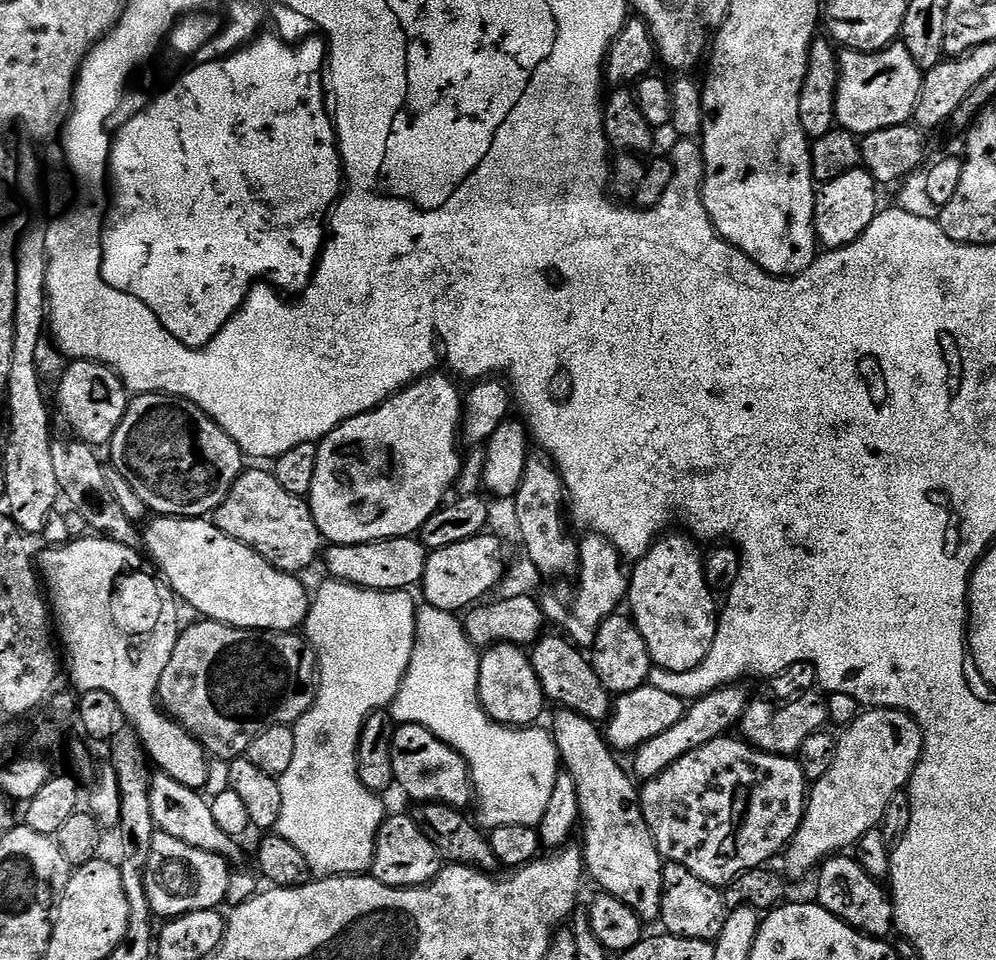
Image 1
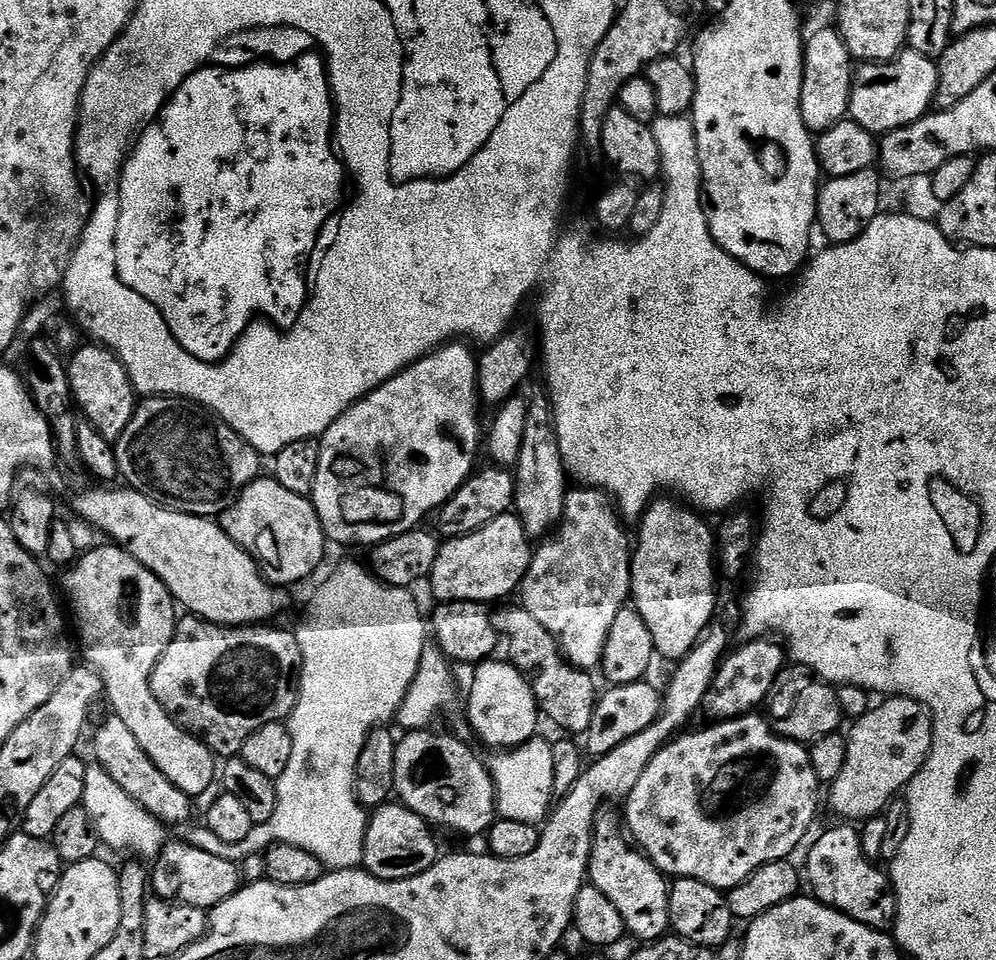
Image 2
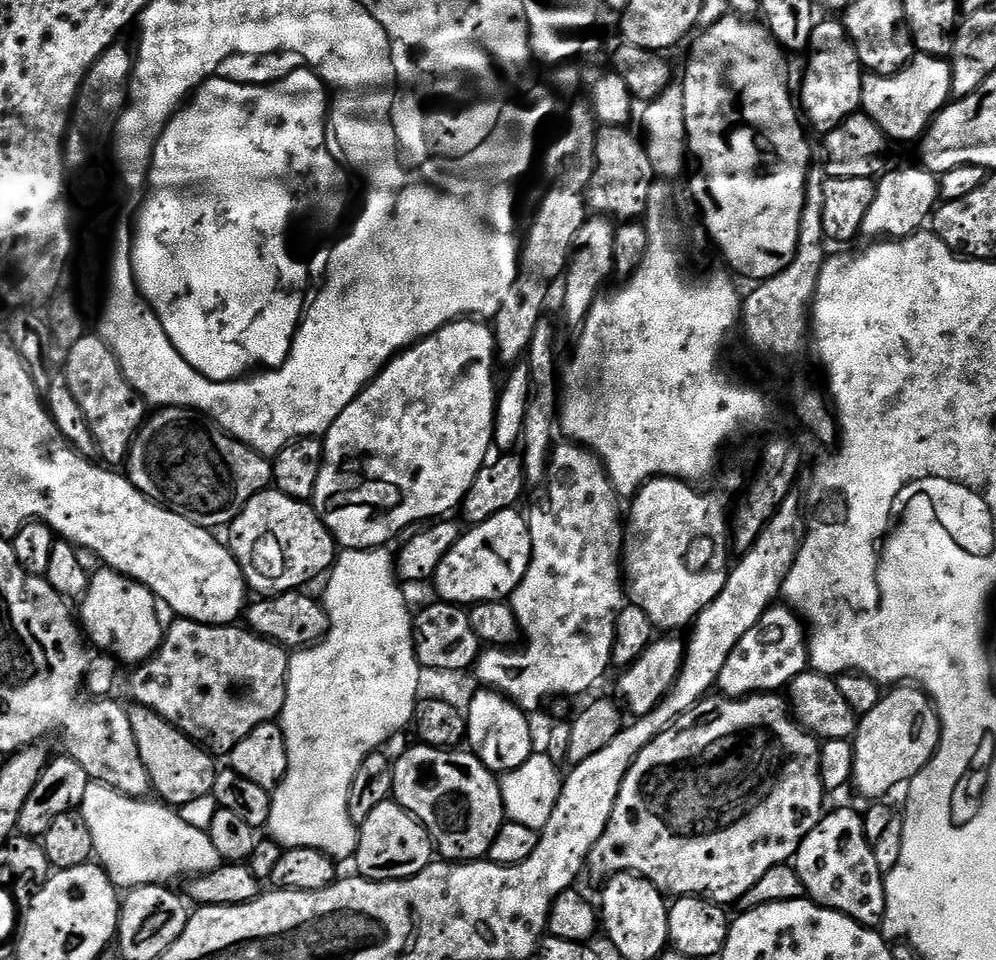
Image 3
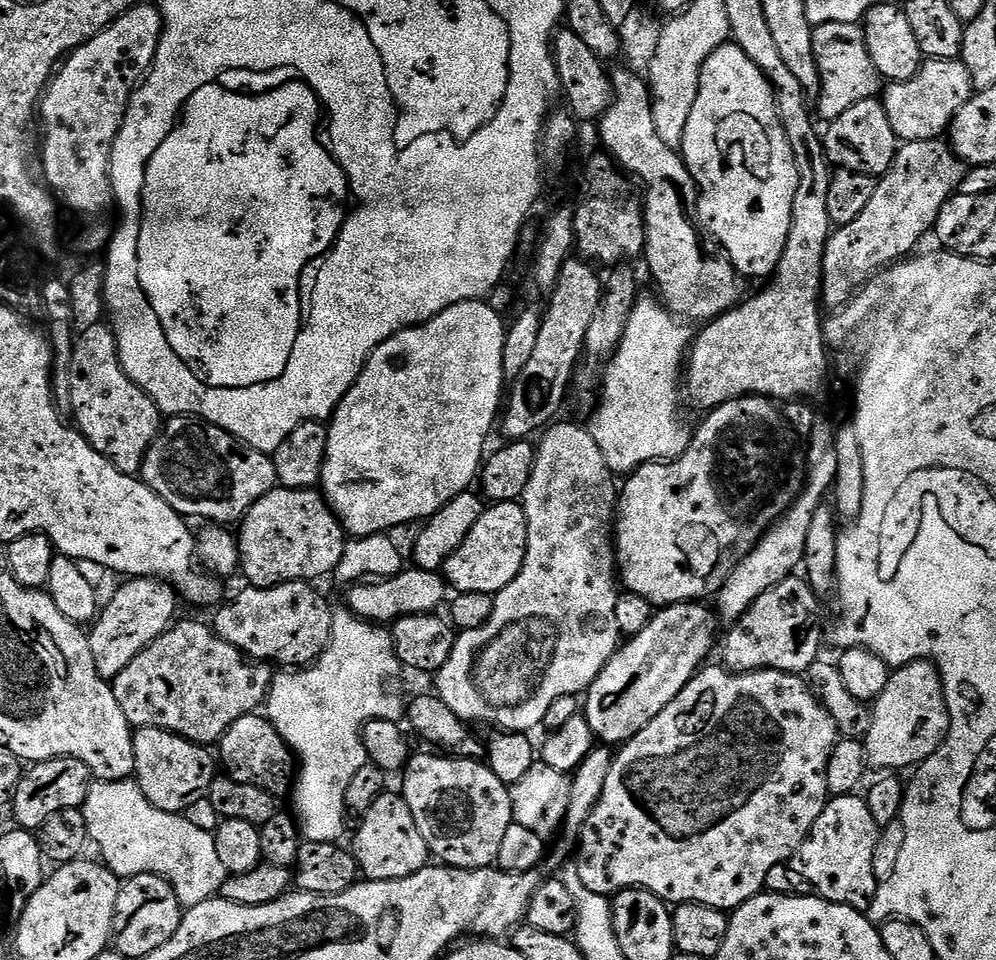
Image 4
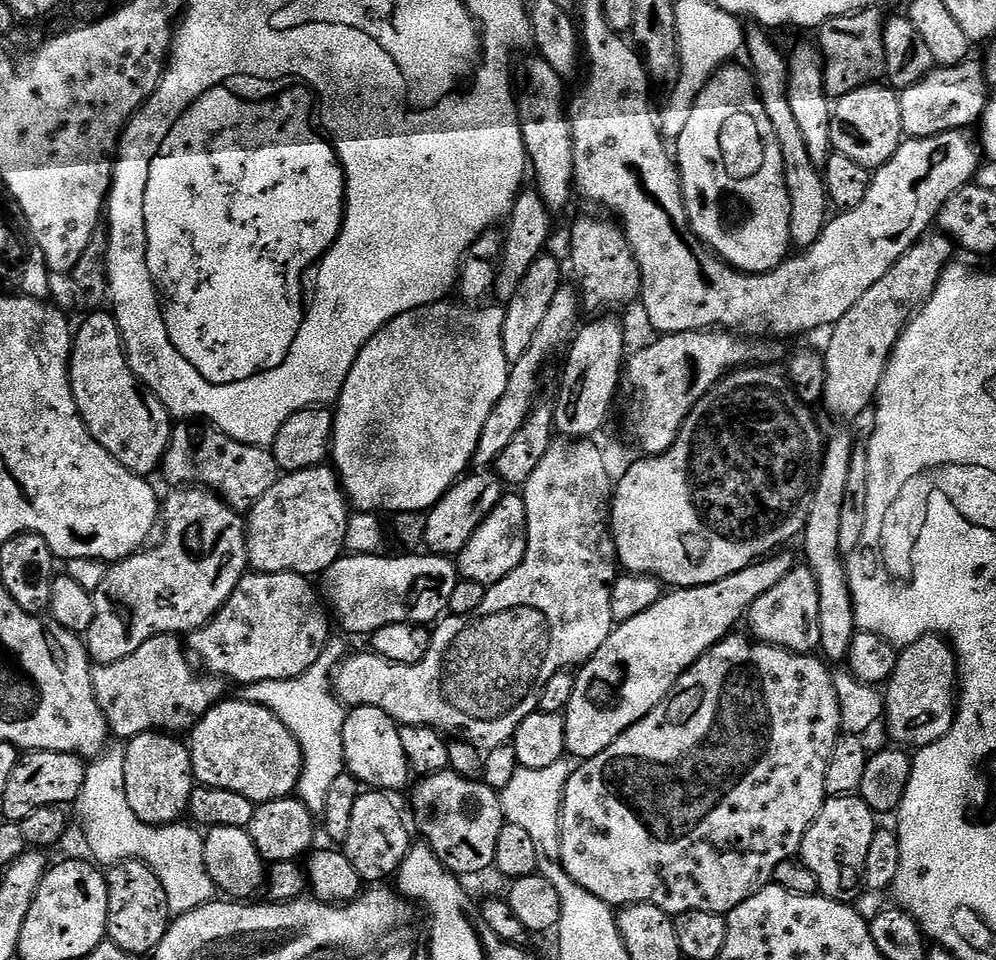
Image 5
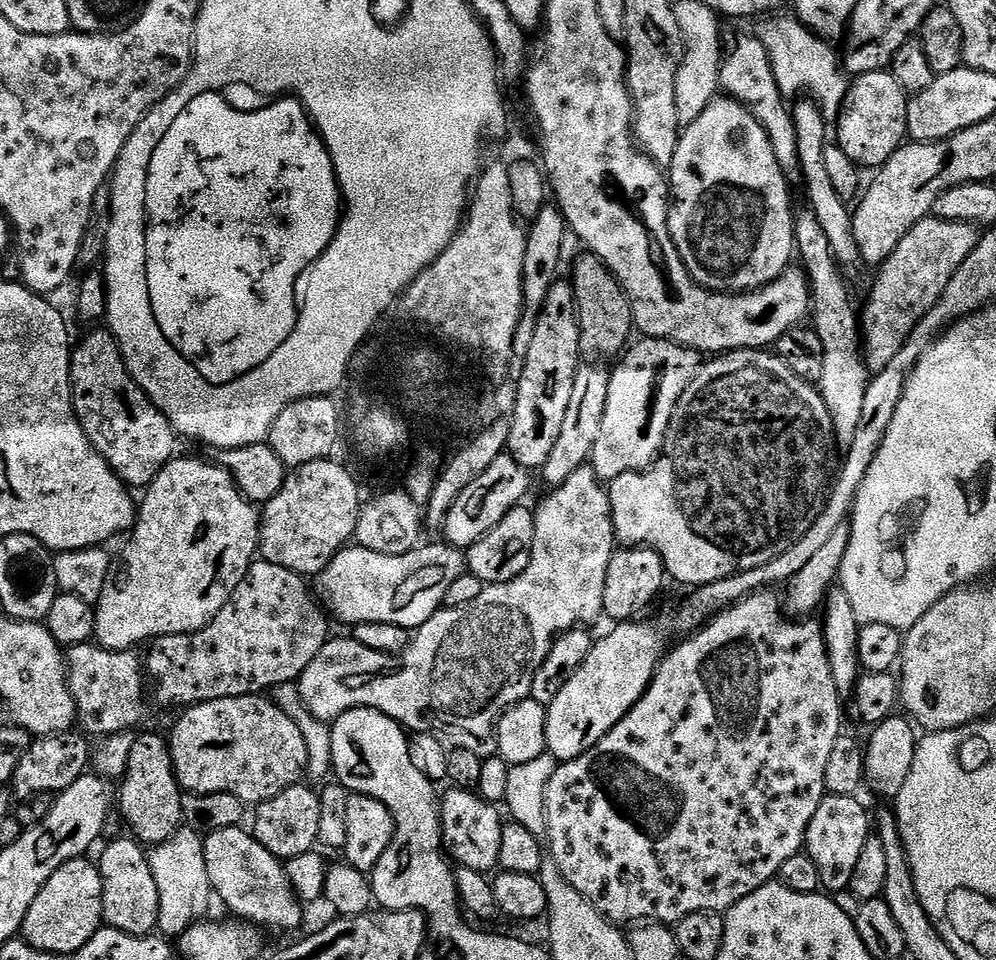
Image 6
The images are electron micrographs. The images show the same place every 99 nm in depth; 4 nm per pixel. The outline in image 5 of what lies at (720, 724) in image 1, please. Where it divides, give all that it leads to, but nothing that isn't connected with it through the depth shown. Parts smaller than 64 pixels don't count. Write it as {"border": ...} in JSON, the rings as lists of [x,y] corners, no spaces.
{"border":[[[797,566],[774,590],[762,594],[746,613],[747,631],[761,644],[772,644],[788,652],[812,654],[819,649],[818,582],[806,566]]]}

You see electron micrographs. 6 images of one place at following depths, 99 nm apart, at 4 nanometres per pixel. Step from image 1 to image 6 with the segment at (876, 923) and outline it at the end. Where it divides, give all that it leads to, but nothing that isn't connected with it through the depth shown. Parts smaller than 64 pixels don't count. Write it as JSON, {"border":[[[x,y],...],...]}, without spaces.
{"border":[[[825,795],[808,827],[807,854],[814,858],[814,866],[818,866],[821,885],[832,894],[851,889],[854,866],[858,866],[862,846],[866,846],[870,835],[870,812],[868,816],[858,801],[856,796]]]}

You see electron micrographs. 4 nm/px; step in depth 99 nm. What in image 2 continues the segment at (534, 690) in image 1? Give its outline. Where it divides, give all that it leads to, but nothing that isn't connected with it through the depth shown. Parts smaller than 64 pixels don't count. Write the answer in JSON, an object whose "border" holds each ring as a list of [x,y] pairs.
{"border":[[[493,658],[475,665],[474,684],[466,692],[468,724],[472,732],[491,750],[507,750],[522,746],[537,735],[542,713],[536,705],[532,681],[513,664]]]}

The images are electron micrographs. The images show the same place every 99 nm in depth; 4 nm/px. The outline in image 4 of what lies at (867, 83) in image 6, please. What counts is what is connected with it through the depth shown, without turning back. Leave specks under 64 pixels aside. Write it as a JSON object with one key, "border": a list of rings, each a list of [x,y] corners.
{"border":[[[879,99],[863,100],[858,102],[858,106],[850,106],[846,114],[831,121],[827,128],[828,133],[825,131],[822,139],[829,164],[837,169],[849,168],[877,178],[892,170],[892,163],[896,161],[898,141],[894,126],[890,126],[890,118],[886,118],[886,110]]]}

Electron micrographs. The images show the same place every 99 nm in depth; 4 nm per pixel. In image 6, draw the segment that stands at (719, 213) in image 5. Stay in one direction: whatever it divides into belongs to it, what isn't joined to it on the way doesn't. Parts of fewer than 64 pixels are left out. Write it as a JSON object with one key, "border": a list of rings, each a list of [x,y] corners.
{"border":[[[717,98],[710,101],[706,110],[702,110],[699,118],[681,131],[678,150],[672,159],[670,171],[672,171],[672,176],[670,172],[668,225],[678,254],[682,258],[686,270],[697,284],[707,288],[710,292],[727,292],[729,294],[753,292],[756,288],[765,288],[767,284],[773,284],[793,263],[796,247],[796,221],[794,207],[792,208],[792,196],[788,193],[790,180],[778,166],[778,158],[774,158],[774,146],[770,146],[770,138],[766,134],[766,130],[757,122],[749,108],[745,108],[744,105],[731,98]]]}

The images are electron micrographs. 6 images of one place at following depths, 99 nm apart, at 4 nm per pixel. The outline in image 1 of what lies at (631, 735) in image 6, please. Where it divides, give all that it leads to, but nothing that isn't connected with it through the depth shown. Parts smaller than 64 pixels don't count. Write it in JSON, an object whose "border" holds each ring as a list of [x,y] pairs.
{"border":[[[729,734],[719,736],[698,750],[690,750],[674,766],[662,770],[639,789],[640,809],[650,826],[650,834],[661,857],[669,864],[681,864],[702,882],[731,885],[736,877],[751,868],[763,868],[792,843],[804,817],[808,781],[795,757],[770,755],[752,747],[747,740]]]}

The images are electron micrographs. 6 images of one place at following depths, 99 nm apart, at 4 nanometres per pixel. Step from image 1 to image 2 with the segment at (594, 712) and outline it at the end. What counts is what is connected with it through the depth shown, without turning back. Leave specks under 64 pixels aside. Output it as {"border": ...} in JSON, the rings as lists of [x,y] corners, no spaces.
{"border":[[[522,606],[495,609],[494,623],[501,637],[512,640],[512,655],[509,664],[519,672],[527,674],[532,681],[536,705],[540,707],[543,719],[557,724],[564,734],[582,734],[588,729],[590,718],[596,709],[598,687],[592,681],[593,673],[576,668],[564,659],[555,638]]]}

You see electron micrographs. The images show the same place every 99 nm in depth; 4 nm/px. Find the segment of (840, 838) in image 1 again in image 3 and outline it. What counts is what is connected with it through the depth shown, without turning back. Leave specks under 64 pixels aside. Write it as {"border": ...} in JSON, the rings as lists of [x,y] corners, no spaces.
{"border":[[[896,686],[888,691],[874,710],[859,717],[854,737],[852,784],[872,802],[915,778],[918,770],[928,765],[940,741],[940,715],[927,692],[916,686]]]}

